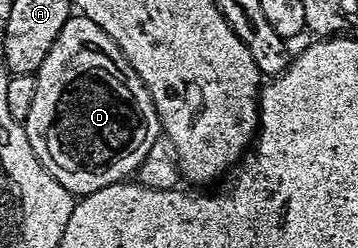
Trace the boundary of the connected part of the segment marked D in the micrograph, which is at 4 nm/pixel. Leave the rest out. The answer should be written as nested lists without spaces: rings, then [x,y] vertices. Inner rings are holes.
[[[72,16],[57,32],[49,56],[35,74],[33,104],[25,129],[29,144],[41,164],[73,196],[92,194],[114,182],[130,179],[149,156],[149,148],[161,136],[155,101],[137,72],[125,60],[121,48],[93,20]]]

